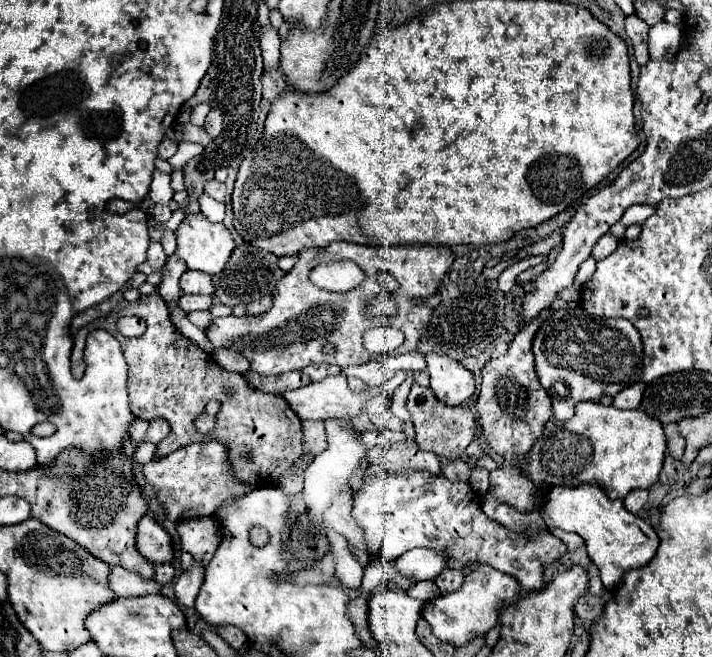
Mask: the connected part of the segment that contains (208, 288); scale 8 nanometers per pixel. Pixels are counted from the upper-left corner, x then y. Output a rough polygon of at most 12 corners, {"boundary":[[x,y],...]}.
{"boundary":[[186,271],[182,291],[214,295],[212,277],[202,271]]}

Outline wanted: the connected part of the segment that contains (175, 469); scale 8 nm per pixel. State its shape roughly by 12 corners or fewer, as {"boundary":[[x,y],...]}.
{"boundary":[[222,441],[146,463],[172,521],[212,517],[254,489]]}

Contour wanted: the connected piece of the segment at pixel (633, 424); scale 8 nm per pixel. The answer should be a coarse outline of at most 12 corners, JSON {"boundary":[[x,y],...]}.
{"boundary":[[578,403],[524,461],[538,487],[650,487],[666,435],[642,411]]}

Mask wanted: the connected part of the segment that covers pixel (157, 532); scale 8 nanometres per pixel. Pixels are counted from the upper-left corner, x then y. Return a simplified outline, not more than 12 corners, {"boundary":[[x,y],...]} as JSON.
{"boundary":[[146,513],[138,523],[138,551],[150,563],[174,559],[172,537]]}

